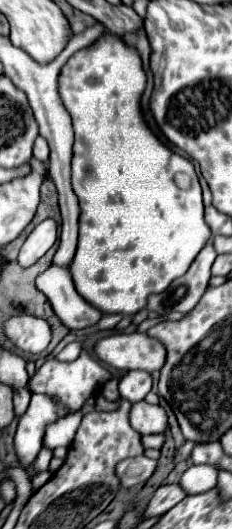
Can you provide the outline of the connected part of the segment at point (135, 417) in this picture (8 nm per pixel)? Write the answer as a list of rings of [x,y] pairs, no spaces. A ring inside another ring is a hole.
[[[144,400],[132,404],[128,422],[136,432],[142,432],[142,434],[162,434],[164,428],[168,426],[166,412],[160,406],[152,406]]]

